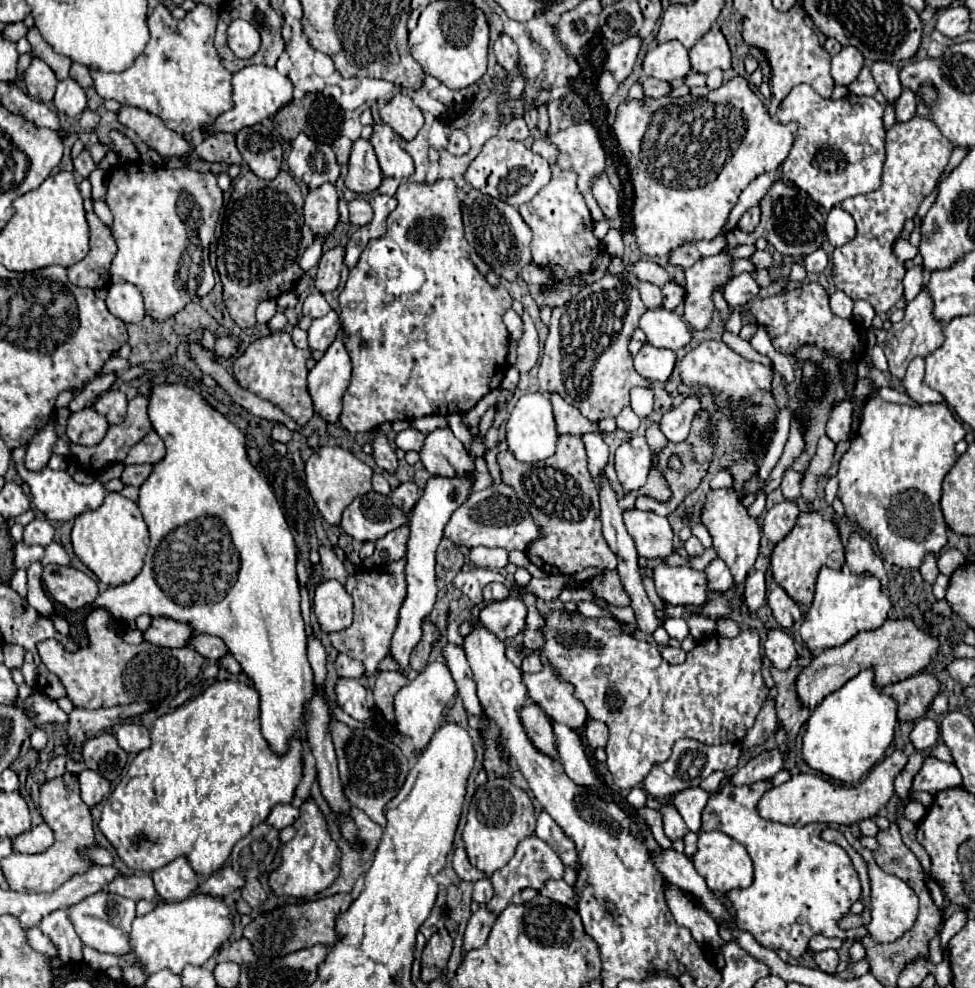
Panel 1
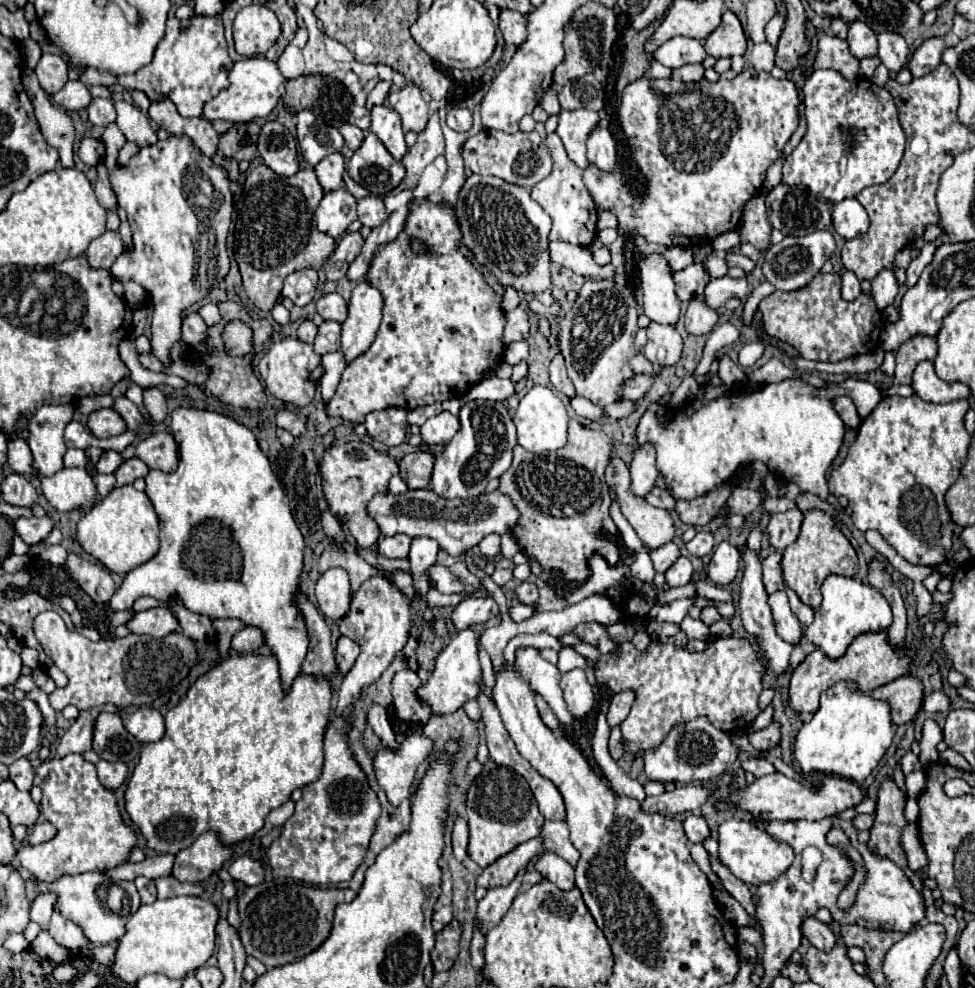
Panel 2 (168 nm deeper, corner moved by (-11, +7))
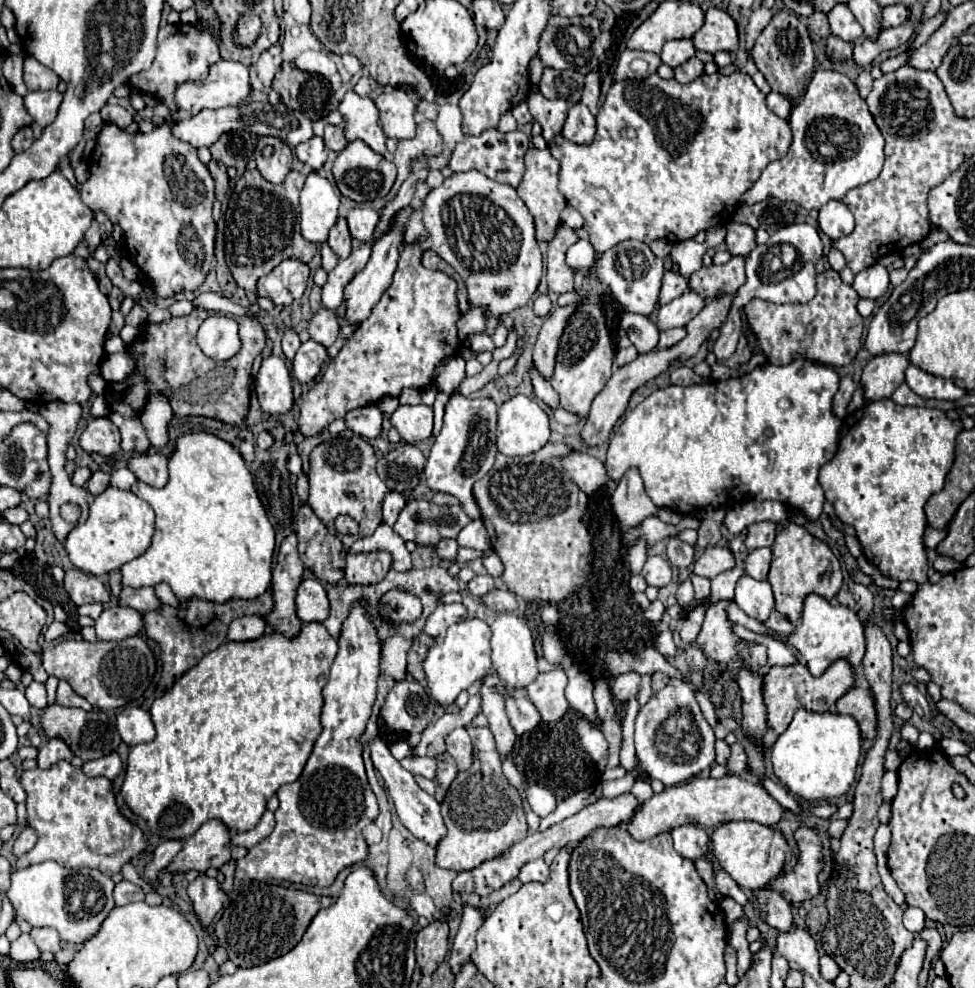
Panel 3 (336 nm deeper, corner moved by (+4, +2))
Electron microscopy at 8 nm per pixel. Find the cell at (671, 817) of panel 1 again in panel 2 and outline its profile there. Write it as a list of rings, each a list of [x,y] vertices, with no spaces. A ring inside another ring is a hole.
[[[690,815],[686,821],[684,821],[684,831],[686,831],[686,837],[692,841],[692,843],[704,843],[708,837],[710,837],[710,827],[708,823],[698,817],[698,815]]]

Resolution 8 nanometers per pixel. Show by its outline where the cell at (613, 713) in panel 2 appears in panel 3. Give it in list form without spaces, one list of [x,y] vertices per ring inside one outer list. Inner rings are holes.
[[[629,672],[629,674],[621,674],[613,680],[611,684],[611,694],[615,700],[619,702],[627,702],[629,698],[637,696],[637,690],[639,690],[639,684],[641,684],[641,676]]]

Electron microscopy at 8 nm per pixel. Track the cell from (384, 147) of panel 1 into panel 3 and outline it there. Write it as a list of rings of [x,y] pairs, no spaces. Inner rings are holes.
[[[347,92],[339,112],[343,116],[343,124],[345,124],[345,138],[351,140],[363,140],[373,152],[377,154],[385,154],[385,134],[381,128],[381,120],[379,120],[379,110],[373,104],[371,98],[363,98],[357,96],[355,92]]]

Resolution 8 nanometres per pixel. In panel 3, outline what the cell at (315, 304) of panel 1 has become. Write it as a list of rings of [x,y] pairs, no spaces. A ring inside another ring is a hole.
[[[317,310],[311,320],[309,320],[309,334],[315,342],[323,344],[325,348],[329,348],[335,340],[337,340],[337,312],[335,310]]]

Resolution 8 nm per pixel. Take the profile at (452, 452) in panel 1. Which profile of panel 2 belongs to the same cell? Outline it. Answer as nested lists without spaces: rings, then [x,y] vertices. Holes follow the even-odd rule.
[[[442,411],[436,417],[430,417],[424,425],[420,425],[420,435],[422,441],[428,445],[436,445],[436,443],[448,443],[460,429],[460,421],[456,415]]]

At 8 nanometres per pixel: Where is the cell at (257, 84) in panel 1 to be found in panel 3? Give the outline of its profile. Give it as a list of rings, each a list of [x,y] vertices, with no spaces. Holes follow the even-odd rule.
[[[217,62],[215,66],[211,66],[209,70],[209,76],[203,80],[203,82],[185,82],[177,88],[175,92],[175,100],[177,100],[177,106],[185,112],[189,112],[191,116],[193,114],[199,114],[201,110],[205,108],[211,108],[211,110],[217,110],[217,108],[223,108],[223,106],[241,106],[243,100],[247,100],[251,94],[251,82],[249,82],[249,68],[243,66],[241,62]]]

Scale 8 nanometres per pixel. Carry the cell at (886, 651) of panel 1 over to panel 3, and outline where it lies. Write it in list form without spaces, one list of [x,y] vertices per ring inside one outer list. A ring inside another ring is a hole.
[[[843,658],[835,660],[819,678],[811,676],[811,672],[803,662],[795,662],[789,666],[771,666],[771,670],[763,676],[763,698],[767,706],[767,722],[775,730],[775,734],[783,734],[789,722],[793,720],[797,708],[825,712],[853,686],[855,686],[855,670]]]

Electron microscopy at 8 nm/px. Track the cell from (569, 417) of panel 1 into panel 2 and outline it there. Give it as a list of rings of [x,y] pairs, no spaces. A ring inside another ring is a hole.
[[[558,353],[552,359],[552,363],[550,363],[550,381],[552,381],[552,385],[554,385],[556,391],[560,391],[560,393],[564,393],[568,397],[574,397],[576,395],[576,391],[572,389],[572,381],[566,375],[566,367],[564,367],[562,353]]]

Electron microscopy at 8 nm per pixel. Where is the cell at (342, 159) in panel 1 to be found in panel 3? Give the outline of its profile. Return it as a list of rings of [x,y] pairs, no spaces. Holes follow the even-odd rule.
[[[325,126],[323,140],[325,140],[325,148],[333,150],[333,152],[341,152],[347,146],[347,140],[345,140],[341,126]]]

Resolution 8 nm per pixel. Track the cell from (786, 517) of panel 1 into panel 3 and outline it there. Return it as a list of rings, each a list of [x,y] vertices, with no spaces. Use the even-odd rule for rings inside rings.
[[[757,522],[749,526],[749,534],[745,538],[747,550],[757,550],[757,548],[767,548],[773,544],[777,534],[777,524],[775,522]]]

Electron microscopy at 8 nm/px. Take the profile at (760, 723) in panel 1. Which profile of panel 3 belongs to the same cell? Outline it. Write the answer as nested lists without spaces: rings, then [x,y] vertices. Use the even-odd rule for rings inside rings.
[[[741,744],[731,746],[731,758],[729,758],[727,768],[731,770],[729,774],[743,774],[747,770],[747,754]]]

